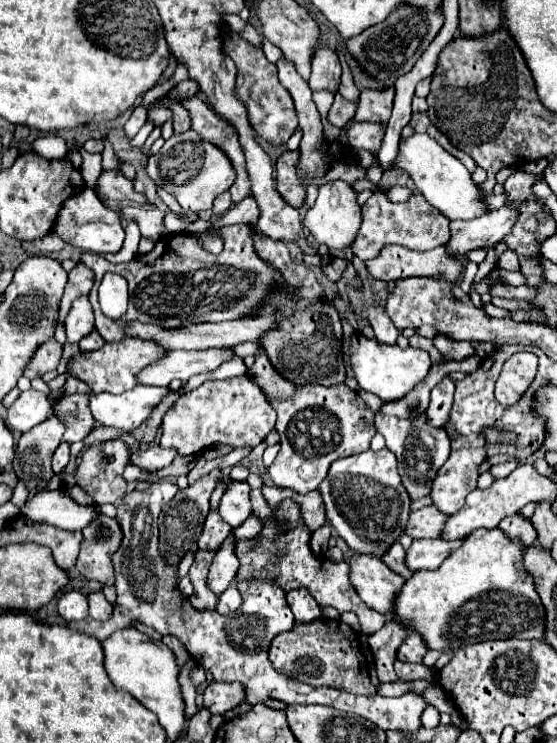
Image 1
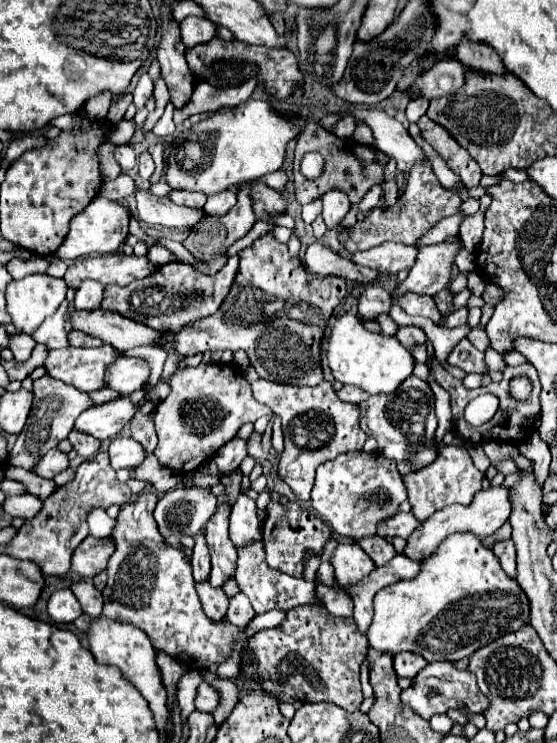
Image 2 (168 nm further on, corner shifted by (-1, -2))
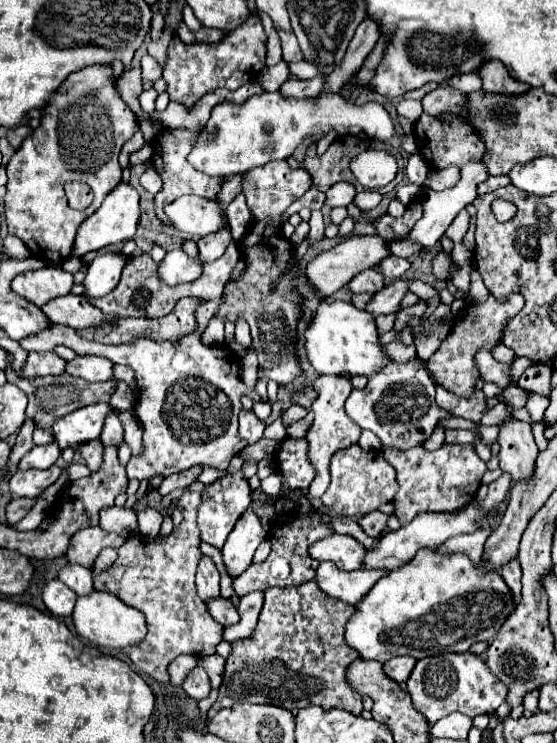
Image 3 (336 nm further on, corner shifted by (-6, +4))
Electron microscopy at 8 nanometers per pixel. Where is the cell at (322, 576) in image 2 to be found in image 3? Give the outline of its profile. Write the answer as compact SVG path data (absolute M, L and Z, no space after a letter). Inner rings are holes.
M325 561L315 571L315 583L325 595L355 605L383 575L387 575L387 571L381 569L341 571Z

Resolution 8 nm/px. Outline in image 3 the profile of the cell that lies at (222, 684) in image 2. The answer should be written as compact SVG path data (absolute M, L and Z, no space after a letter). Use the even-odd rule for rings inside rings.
M215 653L215 655L209 655L209 657L201 657L201 659L199 659L199 665L207 671L207 675L209 675L209 679L211 679L211 687L213 687L213 689L219 689L221 679L223 679L225 659Z

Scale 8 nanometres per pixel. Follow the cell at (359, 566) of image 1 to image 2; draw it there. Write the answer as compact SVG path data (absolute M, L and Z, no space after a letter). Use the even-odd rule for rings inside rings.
M340 543L332 555L332 565L336 571L336 579L342 587L356 585L376 569L374 561L360 549L358 543Z

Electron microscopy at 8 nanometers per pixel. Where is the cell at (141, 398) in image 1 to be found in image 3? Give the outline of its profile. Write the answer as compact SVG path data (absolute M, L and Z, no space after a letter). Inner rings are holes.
M95 403L57 419L57 423L53 423L51 427L57 447L61 447L61 451L67 447L75 449L81 443L97 439L103 427L103 419L109 411L111 411L111 405Z

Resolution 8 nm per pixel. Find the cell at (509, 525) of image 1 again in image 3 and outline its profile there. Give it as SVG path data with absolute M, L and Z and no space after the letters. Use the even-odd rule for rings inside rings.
M517 561L507 563L507 565L501 569L501 577L505 579L507 587L511 589L513 601L519 603L519 599L521 599L521 567L519 567L519 563L517 563Z

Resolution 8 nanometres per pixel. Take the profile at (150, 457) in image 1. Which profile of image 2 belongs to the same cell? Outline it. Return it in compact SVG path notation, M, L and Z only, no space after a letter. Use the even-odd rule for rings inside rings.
M116 437L110 443L110 461L114 469L136 469L146 459L146 449L132 437Z

